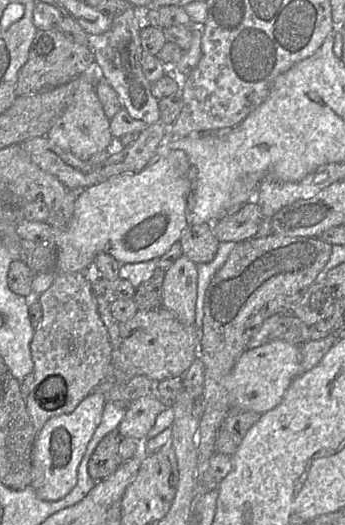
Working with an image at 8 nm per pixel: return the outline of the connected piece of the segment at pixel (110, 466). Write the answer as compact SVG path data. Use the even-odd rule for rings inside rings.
M114 430L97 445L88 462L89 476L95 482L106 479L123 464L119 454L121 440L118 430Z

